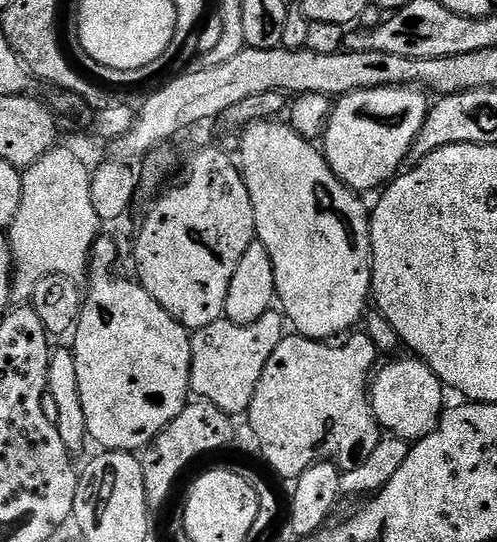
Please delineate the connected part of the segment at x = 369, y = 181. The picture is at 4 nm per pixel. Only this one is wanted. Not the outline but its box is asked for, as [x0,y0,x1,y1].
[323,86,429,194]

